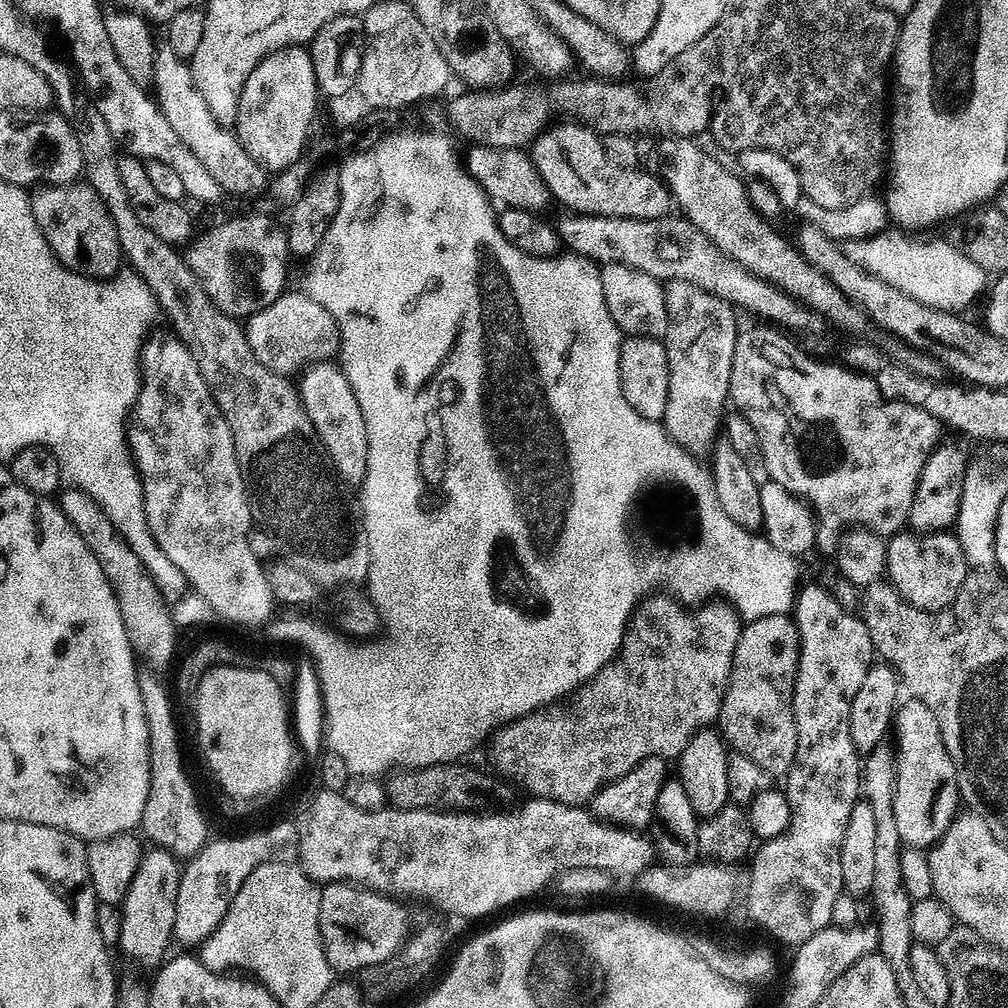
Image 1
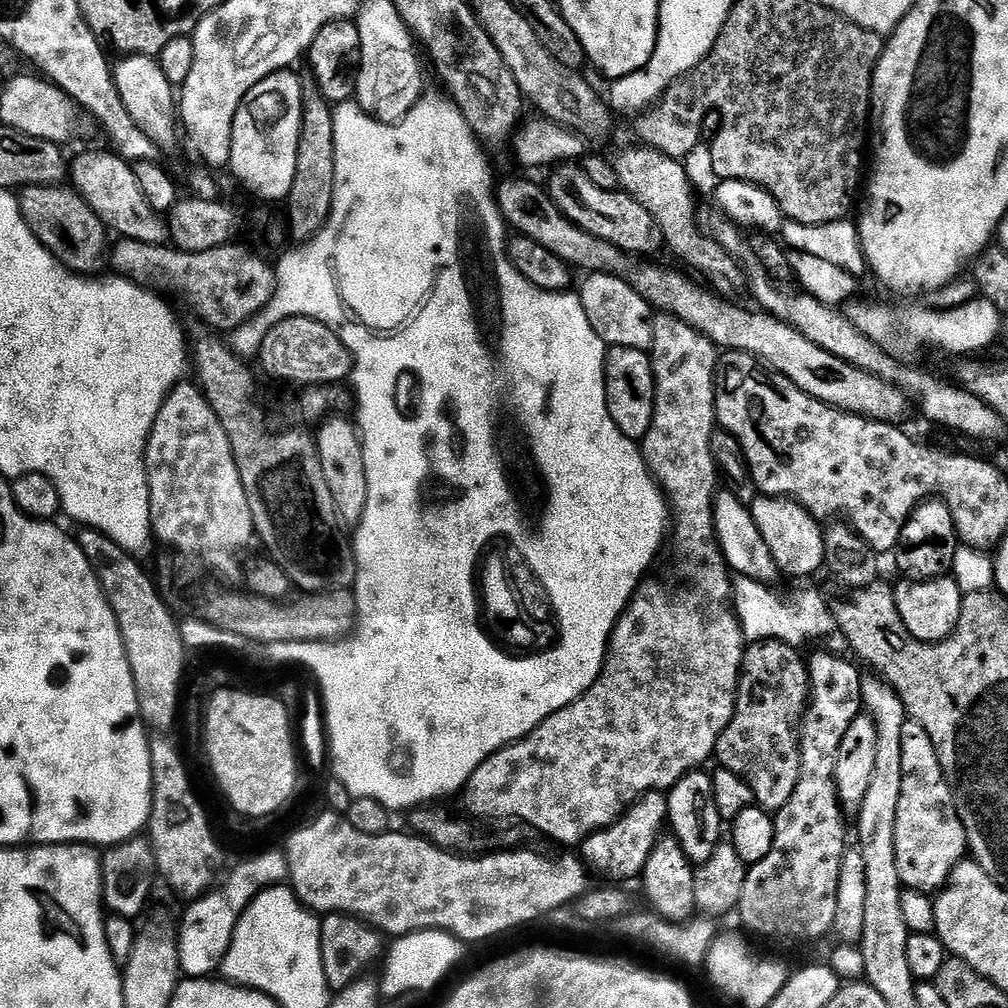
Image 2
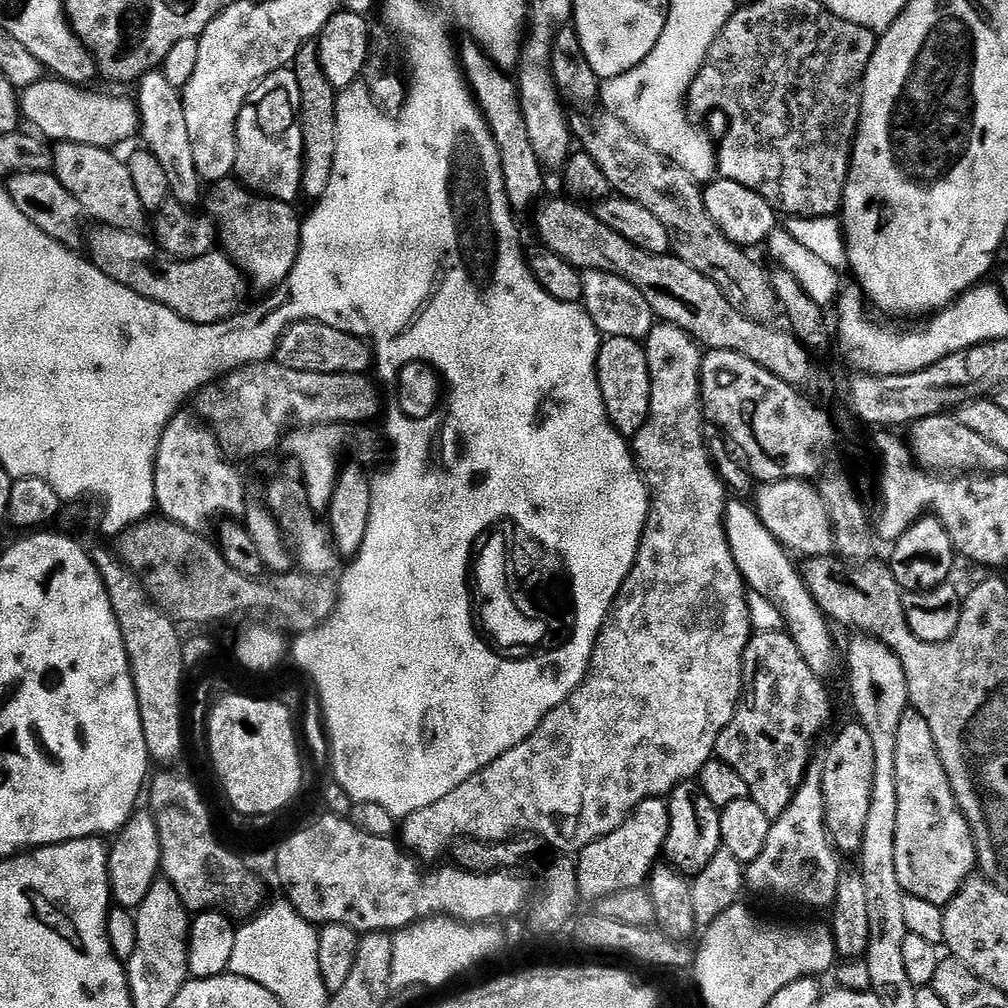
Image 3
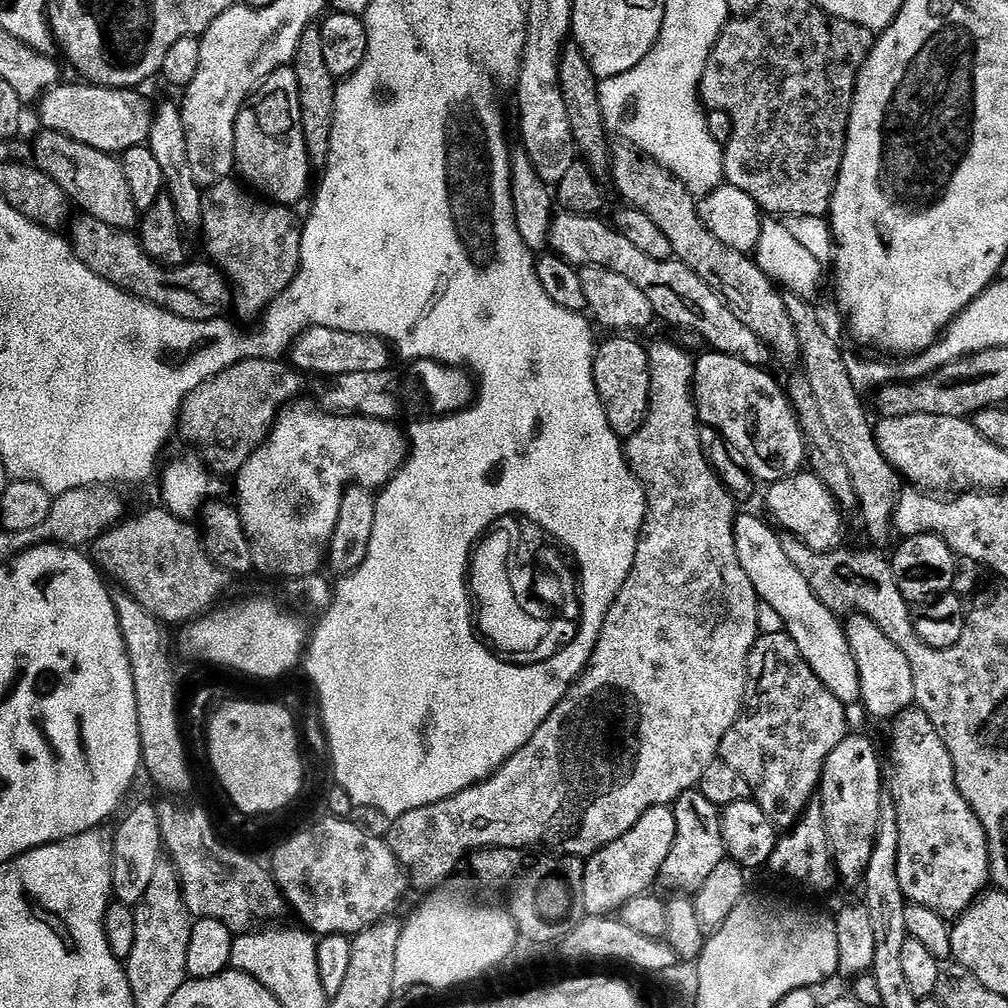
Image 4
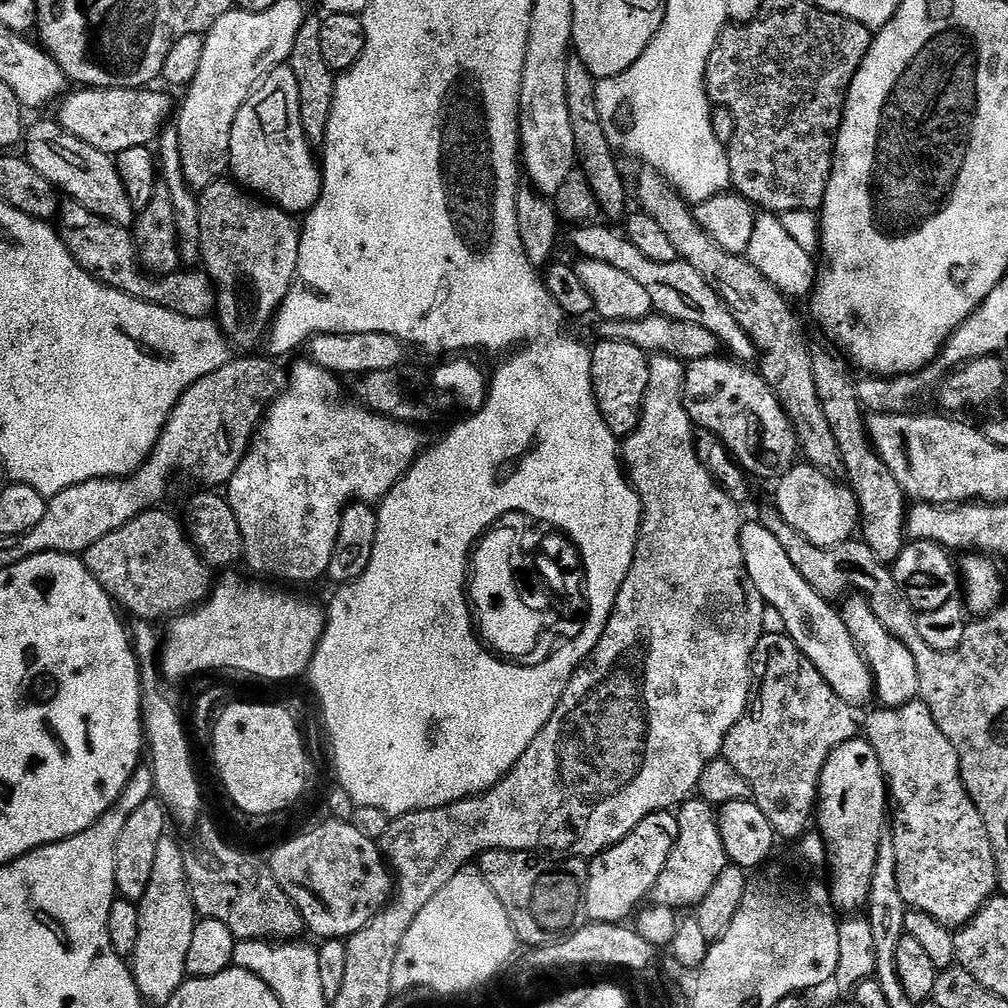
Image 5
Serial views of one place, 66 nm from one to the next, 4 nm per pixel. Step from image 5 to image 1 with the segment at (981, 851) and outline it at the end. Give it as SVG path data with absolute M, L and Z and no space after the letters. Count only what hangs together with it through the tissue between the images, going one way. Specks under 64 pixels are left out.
M908 728L895 745L896 793L894 794L894 818L898 822L901 845L912 850L937 847L947 836L953 821L958 818L956 807L962 801L956 790L952 764L940 745L939 735L920 728Z

